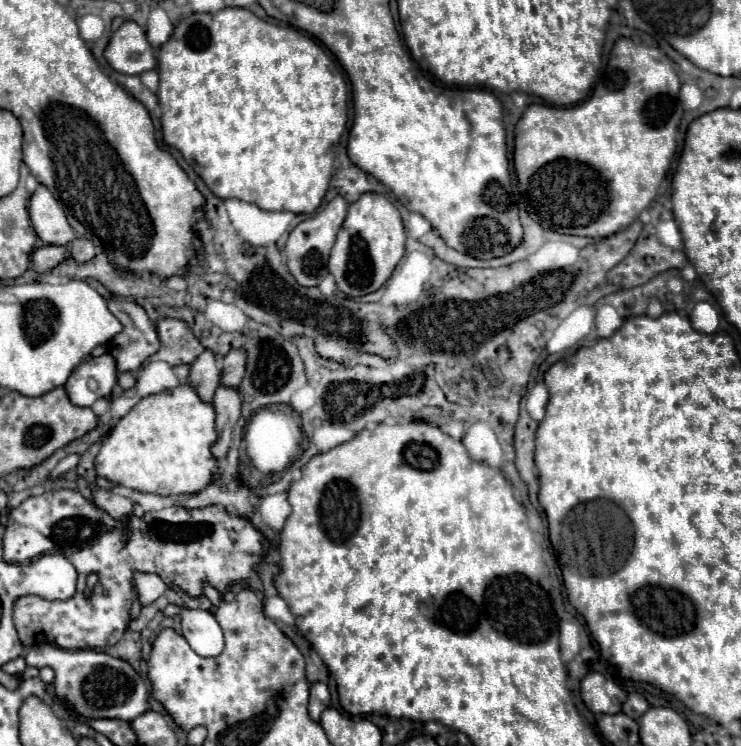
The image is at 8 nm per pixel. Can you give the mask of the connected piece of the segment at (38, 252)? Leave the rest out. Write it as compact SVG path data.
M42 246L32 252L32 268L36 272L48 272L56 268L68 256L64 246Z

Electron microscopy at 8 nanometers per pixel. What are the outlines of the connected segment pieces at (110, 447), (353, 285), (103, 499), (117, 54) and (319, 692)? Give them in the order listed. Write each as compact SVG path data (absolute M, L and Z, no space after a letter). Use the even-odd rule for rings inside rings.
M190 384L146 396L118 420L104 440L96 456L96 472L114 484L140 492L196 494L212 482L218 468L210 452L218 438L214 416L214 406L202 402Z
M366 192L348 208L348 216L338 232L332 256L328 262L336 286L350 298L372 294L390 278L394 266L404 254L406 232L398 208L382 194Z
M90 484L90 490L92 490L92 500L98 508L104 508L110 516L114 518L124 518L128 514L132 514L132 502L124 496L118 496L110 490L104 490L104 488L98 488L96 484Z
M124 22L110 38L104 52L108 64L122 74L142 74L156 68L156 58L144 28L136 22Z
M316 682L312 684L310 688L310 706L308 706L308 712L310 712L310 718L314 722L320 722L320 714L324 708L330 706L330 692L328 692L328 686L324 682Z

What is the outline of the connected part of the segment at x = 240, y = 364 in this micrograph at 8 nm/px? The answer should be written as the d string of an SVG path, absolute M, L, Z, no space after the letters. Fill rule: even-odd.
M242 348L230 350L224 356L224 362L222 362L222 374L220 374L222 378L220 378L220 382L238 388L242 378L244 378L244 370L246 370L246 352Z

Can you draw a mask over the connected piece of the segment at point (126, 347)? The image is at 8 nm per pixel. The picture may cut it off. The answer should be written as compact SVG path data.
M112 298L108 300L108 308L124 324L124 330L112 338L108 350L116 356L120 372L136 372L140 364L160 348L156 326L146 316L146 310L136 302Z

